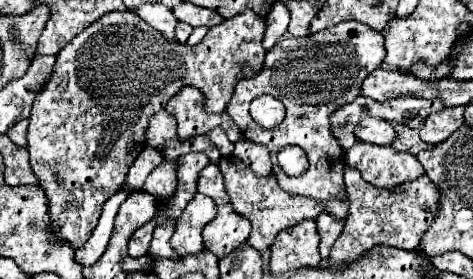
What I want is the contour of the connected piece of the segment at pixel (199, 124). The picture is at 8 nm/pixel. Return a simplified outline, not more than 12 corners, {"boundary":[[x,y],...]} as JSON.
{"boundary":[[188,86],[168,102],[180,138],[220,126],[230,142],[242,132],[226,112],[208,114],[204,94]]}

